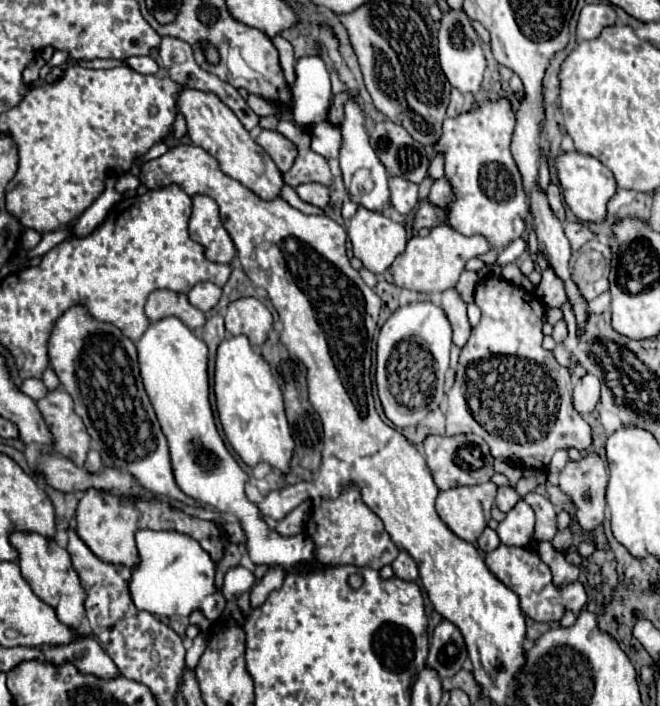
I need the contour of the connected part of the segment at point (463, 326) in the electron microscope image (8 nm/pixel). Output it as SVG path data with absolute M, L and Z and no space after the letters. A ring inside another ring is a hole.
M451 288L451 290L445 290L441 294L441 306L443 306L443 312L447 314L447 320L449 320L451 328L453 328L453 344L463 348L467 344L467 338L469 338L469 332L471 332L471 326L467 322L465 302Z

